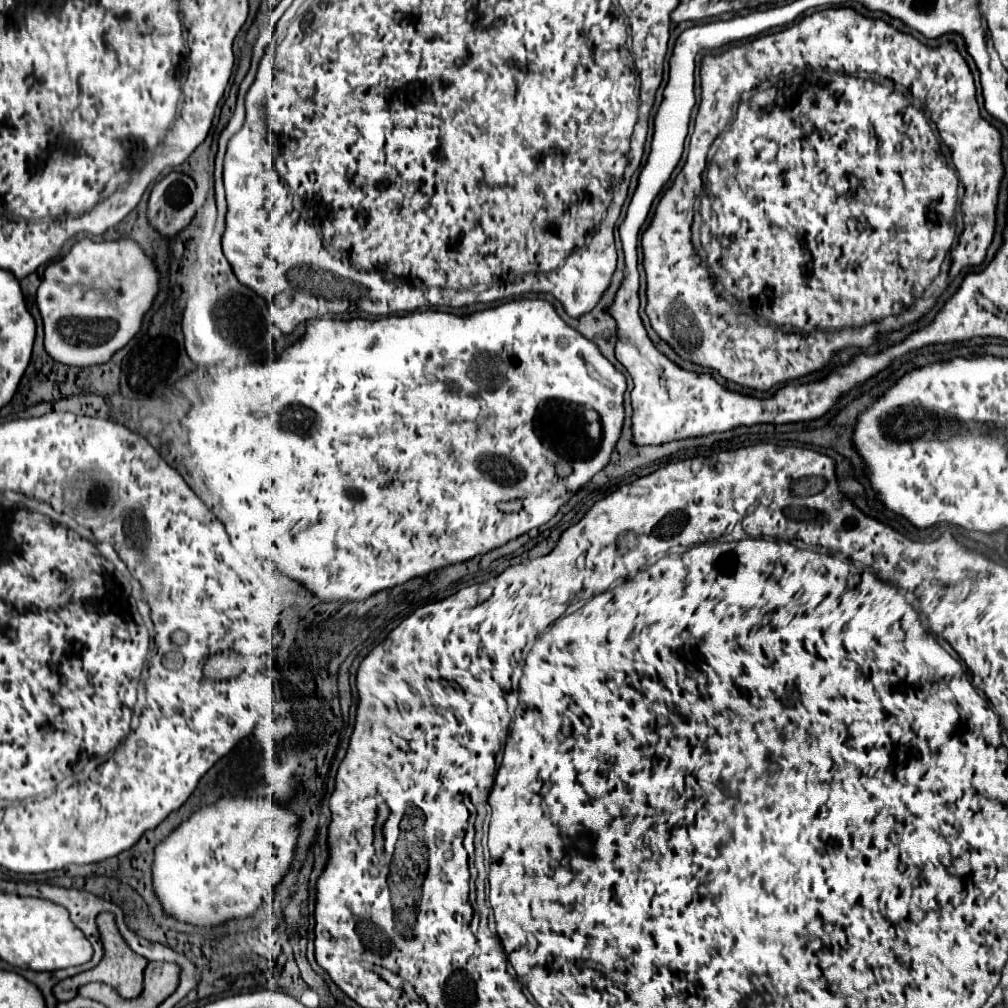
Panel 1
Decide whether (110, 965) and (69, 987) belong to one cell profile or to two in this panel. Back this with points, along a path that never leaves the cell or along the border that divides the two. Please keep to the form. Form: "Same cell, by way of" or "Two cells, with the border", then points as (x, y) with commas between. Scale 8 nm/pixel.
Same cell, by way of (89, 977)

